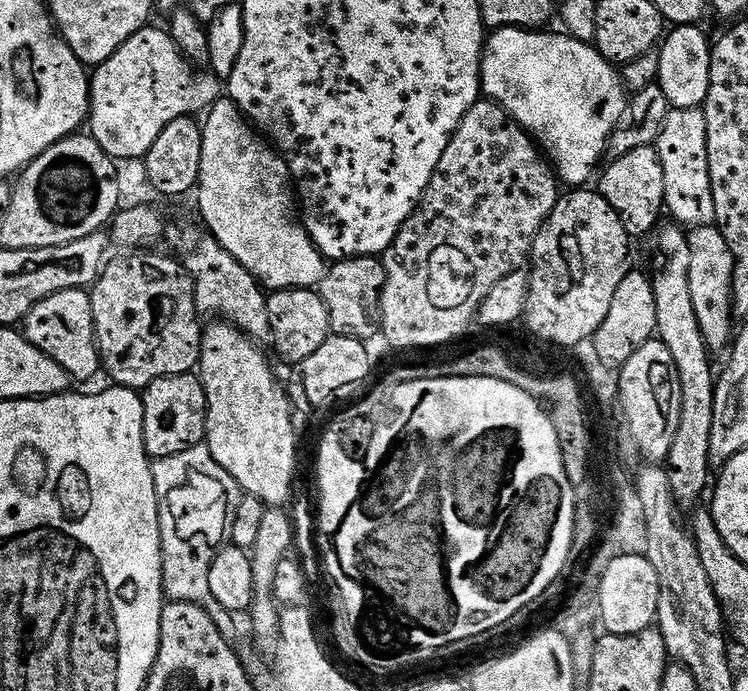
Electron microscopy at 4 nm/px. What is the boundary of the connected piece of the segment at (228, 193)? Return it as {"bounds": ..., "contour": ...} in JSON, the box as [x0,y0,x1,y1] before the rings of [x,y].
{"bounds":[198,103,326,290],"contour":[[[217,103],[202,124],[198,191],[203,224],[261,285],[272,290],[315,289],[324,281],[326,261],[298,215],[288,164],[247,119],[237,115],[231,103],[224,103]]]}

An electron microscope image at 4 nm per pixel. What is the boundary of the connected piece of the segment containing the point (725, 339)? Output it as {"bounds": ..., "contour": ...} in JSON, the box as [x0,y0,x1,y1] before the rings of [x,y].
{"bounds":[687,226,732,349],"contour":[[[715,226],[693,227],[688,232],[692,265],[687,272],[690,296],[696,296],[694,310],[700,324],[700,335],[709,349],[724,349],[731,339],[732,328],[732,282],[729,273],[720,272],[720,263],[725,263],[728,247],[720,229]]]}

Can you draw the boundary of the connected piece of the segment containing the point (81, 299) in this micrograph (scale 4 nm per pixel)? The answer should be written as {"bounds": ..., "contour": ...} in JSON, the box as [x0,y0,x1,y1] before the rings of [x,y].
{"bounds":[22,286,101,381],"contour":[[[64,286],[37,300],[22,321],[22,332],[35,348],[66,369],[73,381],[86,380],[101,371],[96,330],[92,327],[92,298],[83,287]]]}

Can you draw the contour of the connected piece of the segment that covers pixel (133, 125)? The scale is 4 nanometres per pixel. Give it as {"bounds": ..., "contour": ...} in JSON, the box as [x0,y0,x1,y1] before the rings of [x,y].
{"bounds":[90,32,222,160],"contour":[[[152,32],[149,34],[148,53],[140,54],[136,58],[137,62],[140,64],[134,66],[132,63],[128,62],[128,56],[126,53],[127,51],[124,50],[116,52],[107,60],[106,63],[99,67],[98,72],[100,72],[100,77],[97,78],[96,76],[91,83],[93,102],[91,103],[90,124],[93,124],[94,126],[94,130],[92,130],[93,139],[98,142],[100,148],[103,149],[108,156],[111,156],[111,158],[115,160],[122,160],[122,158],[139,158],[139,160],[142,160],[155,151],[156,147],[154,146],[156,144],[158,146],[161,143],[161,140],[165,135],[165,130],[172,122],[175,122],[178,118],[182,118],[183,116],[195,117],[197,115],[196,112],[201,112],[201,114],[207,113],[209,109],[211,109],[213,105],[221,99],[222,80],[219,76],[208,70],[206,70],[206,72],[195,72],[195,70],[187,64],[186,61],[188,60],[186,59],[184,52],[181,51],[179,43],[177,43],[175,39],[172,41],[164,32]]]}

